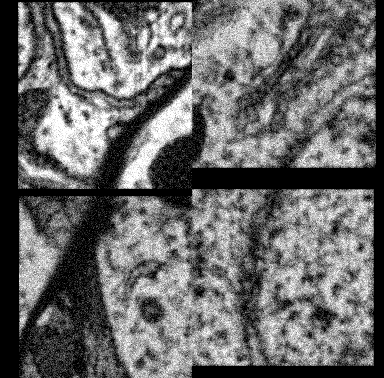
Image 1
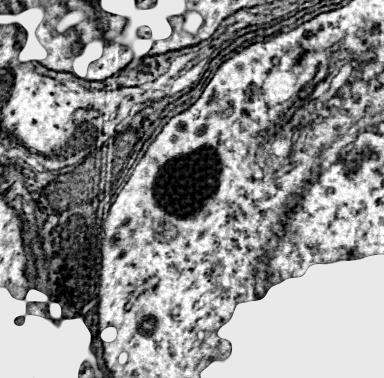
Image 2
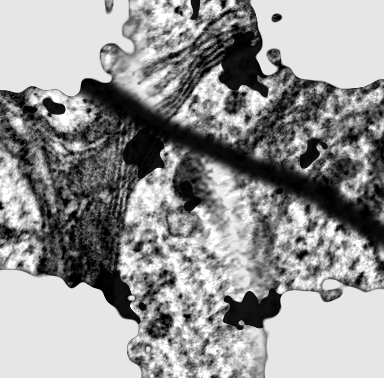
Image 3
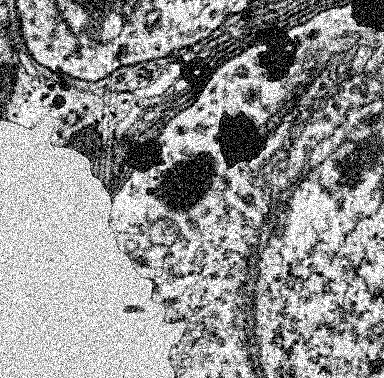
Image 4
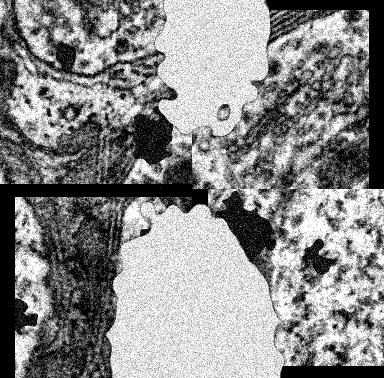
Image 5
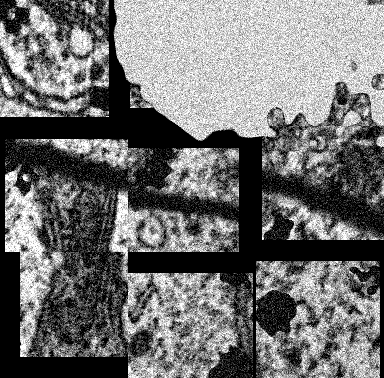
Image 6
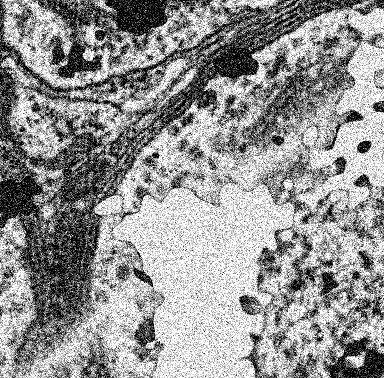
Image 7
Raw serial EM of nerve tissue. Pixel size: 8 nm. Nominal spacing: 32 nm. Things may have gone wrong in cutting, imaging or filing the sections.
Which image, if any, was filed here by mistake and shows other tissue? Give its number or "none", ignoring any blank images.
none

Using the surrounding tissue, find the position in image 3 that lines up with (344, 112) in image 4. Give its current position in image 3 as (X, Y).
(324, 124)

